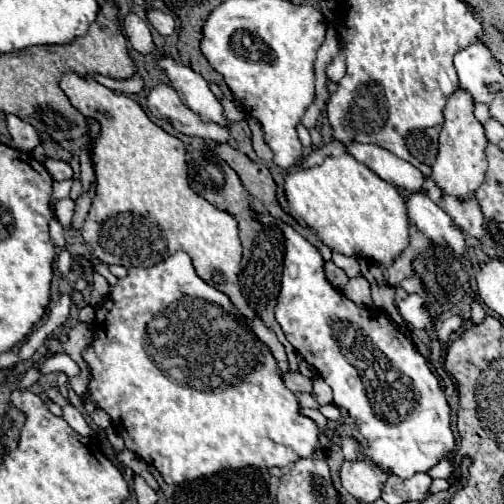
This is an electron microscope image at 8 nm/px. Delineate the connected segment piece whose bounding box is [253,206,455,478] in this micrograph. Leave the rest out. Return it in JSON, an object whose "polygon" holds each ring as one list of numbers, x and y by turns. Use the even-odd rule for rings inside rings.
{"polygon":[[253,206,253,208,259,212,259,216,263,218,263,222,275,222,275,224,283,230,283,234,285,234,285,238,287,238,285,270,283,270,283,280,281,280,281,292,279,292,279,296,277,296,275,318,277,318,277,322,281,324,281,328,283,328,283,332,285,332,287,340,295,346,295,350,297,350,297,352,319,372,319,376,333,388,333,402,335,402,335,404,341,404,341,406,349,412,349,418,347,418,347,422,339,428,339,432,341,432,341,434,351,434,351,436,355,436,357,442,361,444,363,456,365,456,367,460,379,464,379,466,387,466,387,468,389,468,393,474,397,474,399,478,411,478,411,476,417,474,417,472,429,472,439,460,443,460,445,456,449,456,449,454,455,450,455,438,453,438,453,432,451,432,451,408,449,408,447,398,445,398,445,394,443,394,443,390,441,390,441,386,439,386,437,376,435,376,435,374,431,372,431,368,429,368,427,358,413,346,413,342,411,342,403,332,399,332,399,330,393,326,393,322,391,322,381,310,377,310,377,308,361,308,361,306,357,306,353,300,349,300,341,290,333,288,333,286,329,284,329,280,325,278,325,272,323,272,323,264,325,264,325,262,323,262,319,250,317,250,313,244,309,244,295,228,291,228,289,224,285,224,285,222,281,222,281,220,275,220,275,218,273,218,267,210,263,210,261,206]]}

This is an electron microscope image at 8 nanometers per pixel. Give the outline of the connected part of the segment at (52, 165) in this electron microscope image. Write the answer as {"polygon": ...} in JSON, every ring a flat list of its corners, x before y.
{"polygon":[[50,159,45,161,45,168,51,176,53,176,54,181,63,181,73,178,73,170,71,166,64,161,56,161,55,159]]}

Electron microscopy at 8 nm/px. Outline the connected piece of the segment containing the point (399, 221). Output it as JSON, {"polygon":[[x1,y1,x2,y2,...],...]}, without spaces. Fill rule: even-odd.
{"polygon":[[349,152,341,156,329,156,321,166,289,174,285,180,285,196,289,208,299,214,307,226,317,230,321,242,345,256,363,256,381,266,389,266,409,244,409,216,405,198,395,186,381,180,371,168,357,162]]}

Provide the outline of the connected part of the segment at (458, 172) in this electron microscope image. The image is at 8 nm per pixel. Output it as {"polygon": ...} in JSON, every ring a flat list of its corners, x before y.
{"polygon":[[459,88,453,96,451,102,445,106,445,124,439,136,439,154,431,174,431,180,435,186,441,190,441,196,455,196,459,202,465,202,475,196,477,188,485,180,487,172,487,156,485,156,487,140,485,140,485,130,473,116,473,102,471,96]]}

